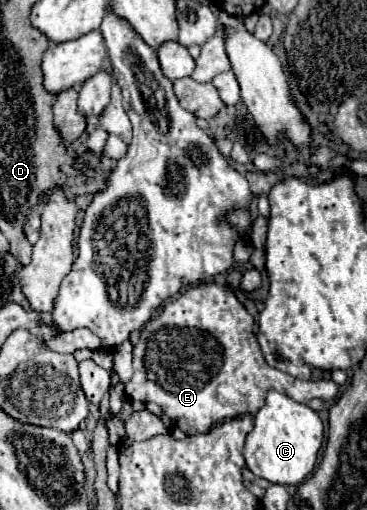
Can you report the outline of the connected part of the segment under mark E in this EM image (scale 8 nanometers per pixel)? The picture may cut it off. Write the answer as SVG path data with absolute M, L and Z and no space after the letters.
M207 283L185 289L175 301L163 307L159 317L151 319L141 329L141 339L133 347L133 377L125 385L125 395L133 401L157 403L163 413L167 413L169 419L187 435L207 433L211 427L227 419L235 419L237 415L255 415L263 407L265 395L269 391L285 393L299 403L309 403L315 397L323 401L337 399L339 385L333 381L303 381L269 367L261 357L253 323L253 317L227 285Z

